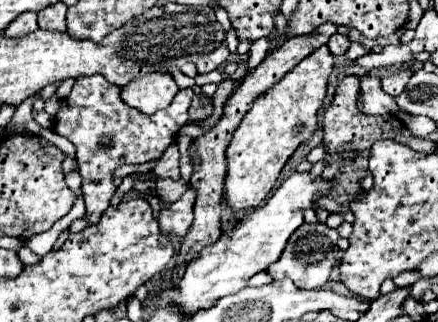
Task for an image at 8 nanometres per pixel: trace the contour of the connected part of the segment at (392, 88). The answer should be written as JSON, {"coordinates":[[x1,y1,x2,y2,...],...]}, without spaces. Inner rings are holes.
{"coordinates":[[399,70,397,74,391,74,391,76,385,76,381,82,383,82,383,90,391,96,397,96,403,92,407,80,411,78,413,70]]}

